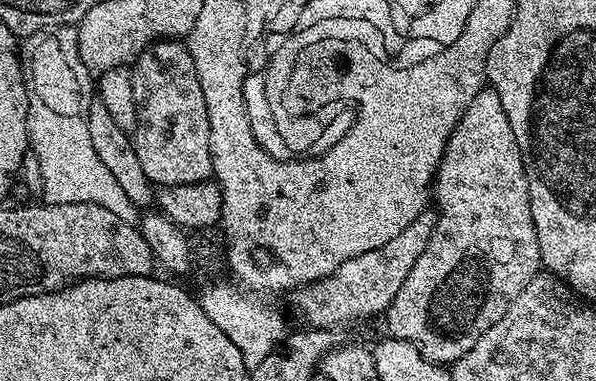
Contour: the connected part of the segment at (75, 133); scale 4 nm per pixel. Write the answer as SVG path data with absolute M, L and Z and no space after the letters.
M71 25L43 29L23 38L19 50L28 89L28 144L31 155L20 164L18 180L34 195L44 192L49 205L98 203L118 215L122 223L139 226L142 209L130 201L110 170L91 147L87 112L94 102L94 77L78 51L78 35Z

